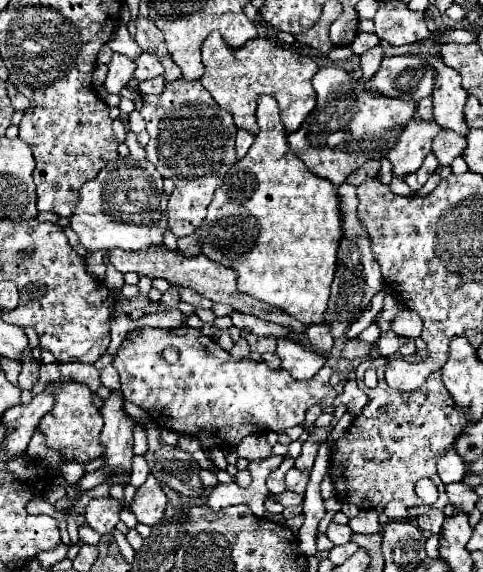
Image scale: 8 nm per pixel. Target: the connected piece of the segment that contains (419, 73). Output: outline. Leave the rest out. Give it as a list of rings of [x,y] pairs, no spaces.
[[[419,55],[385,57],[369,87],[385,97],[419,103],[433,91],[433,71]]]

